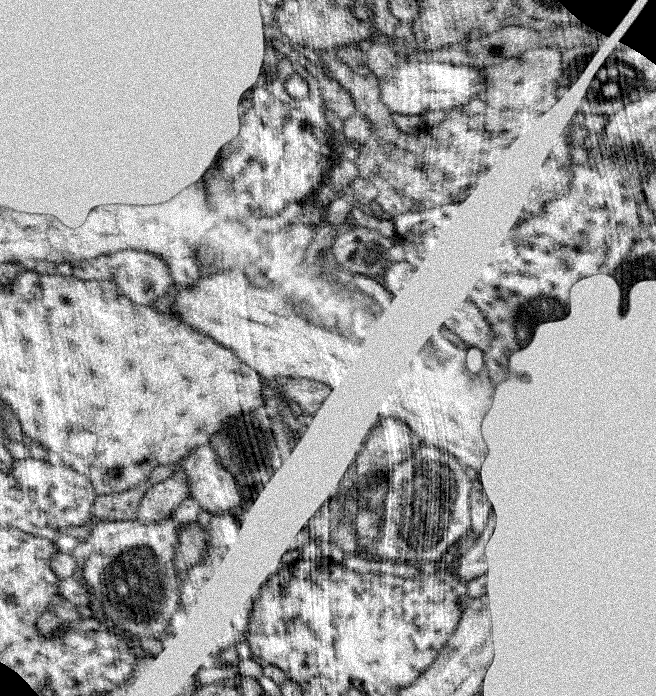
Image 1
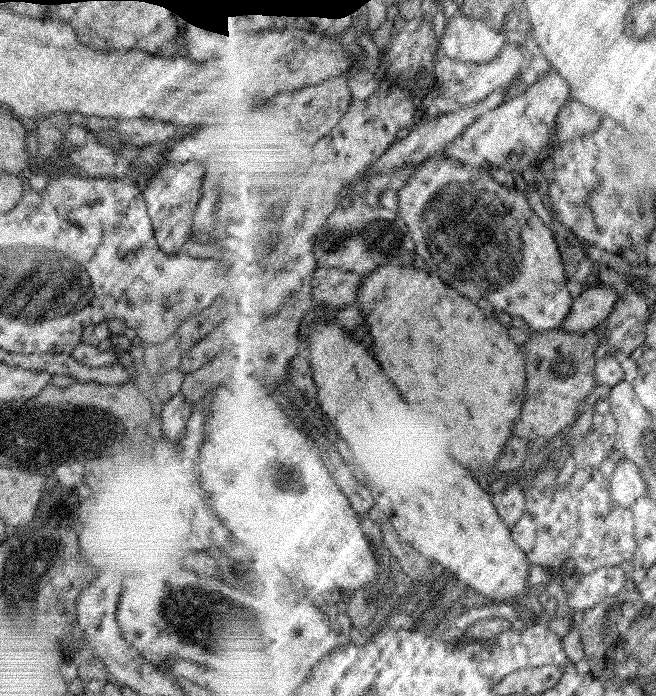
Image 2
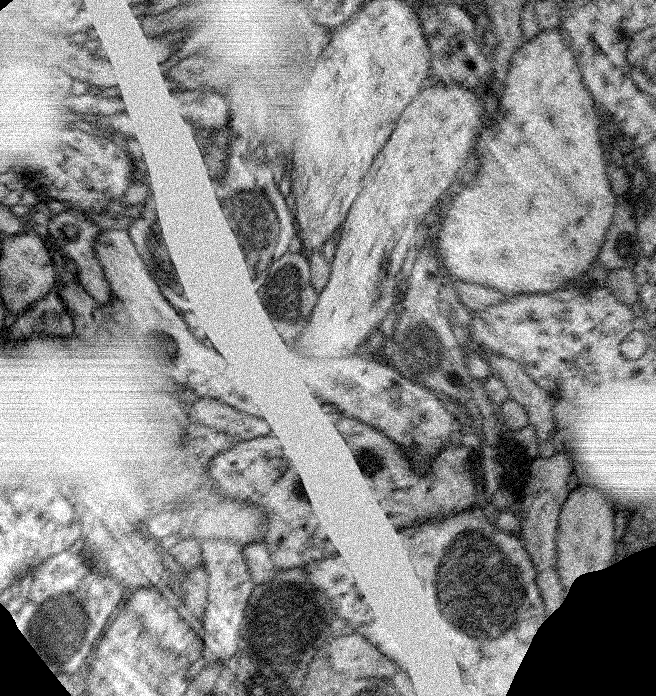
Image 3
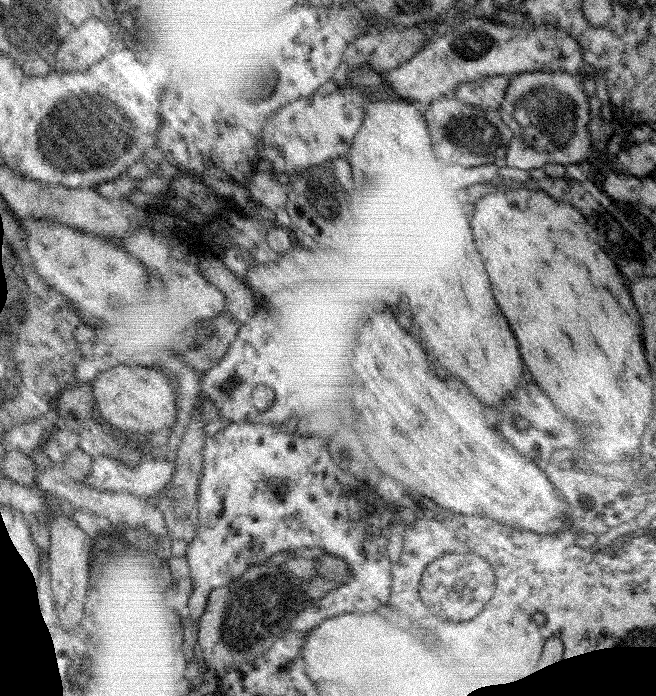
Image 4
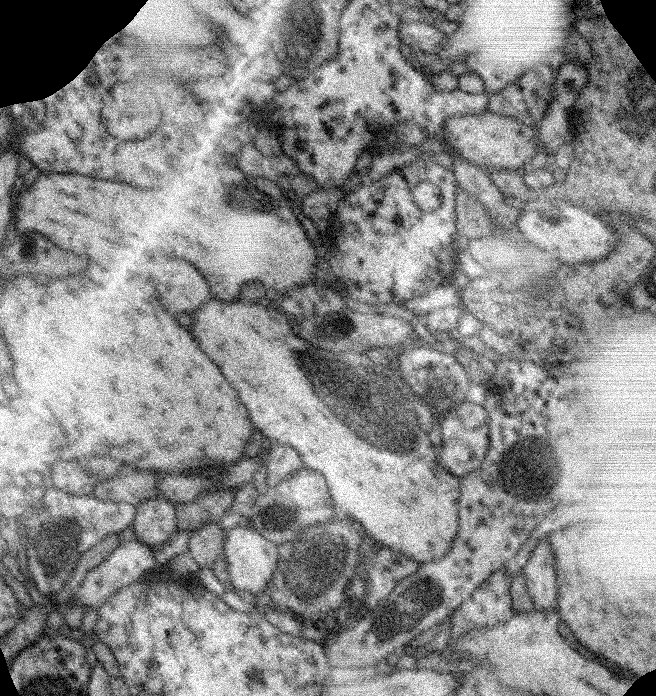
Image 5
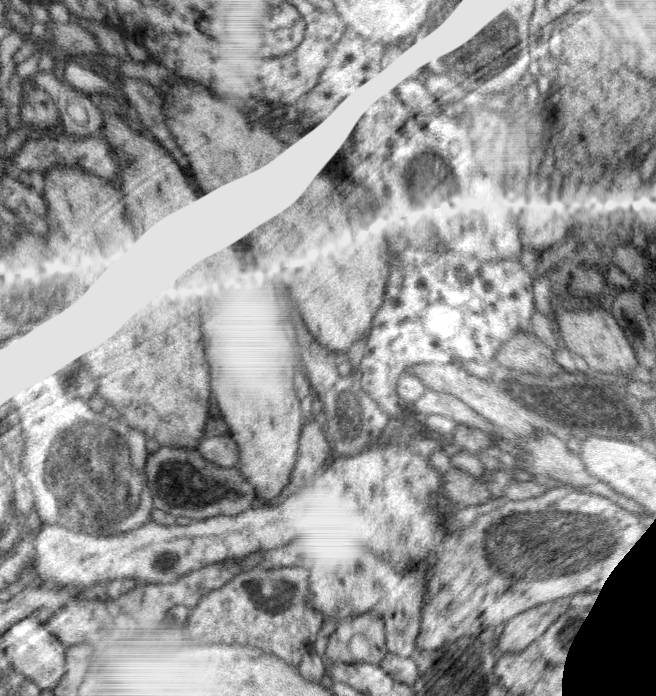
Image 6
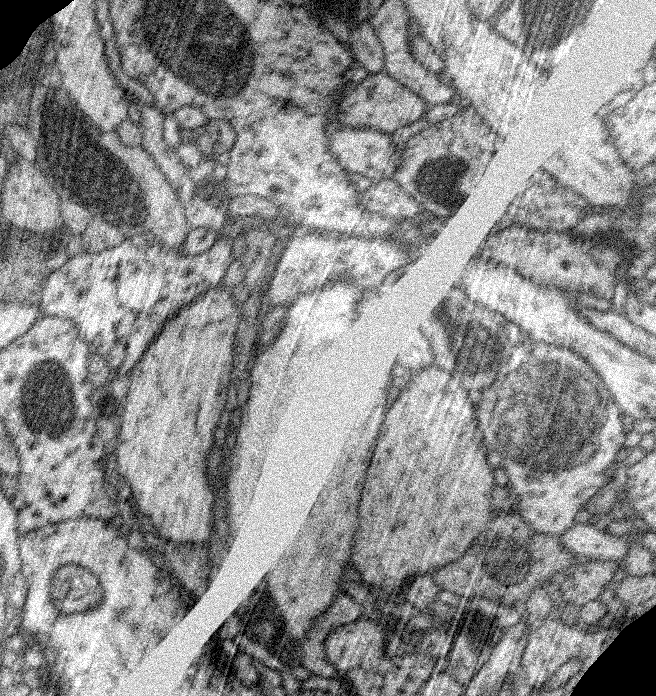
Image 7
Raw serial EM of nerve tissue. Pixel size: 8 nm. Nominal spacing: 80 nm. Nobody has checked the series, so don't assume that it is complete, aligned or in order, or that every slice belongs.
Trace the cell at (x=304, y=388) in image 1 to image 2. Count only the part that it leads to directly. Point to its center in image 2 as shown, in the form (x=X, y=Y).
(x=335, y=288)

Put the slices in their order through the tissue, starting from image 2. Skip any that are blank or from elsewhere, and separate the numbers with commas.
2, 7, 6, 3, 4, 5, 1

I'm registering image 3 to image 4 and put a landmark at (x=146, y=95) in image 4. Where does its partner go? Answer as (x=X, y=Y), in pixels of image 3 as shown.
(x=426, y=553)

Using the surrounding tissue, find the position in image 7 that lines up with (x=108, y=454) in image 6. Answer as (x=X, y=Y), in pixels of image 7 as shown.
(x=519, y=424)

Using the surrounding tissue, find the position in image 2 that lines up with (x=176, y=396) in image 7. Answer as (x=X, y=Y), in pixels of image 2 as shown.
(x=286, y=496)

